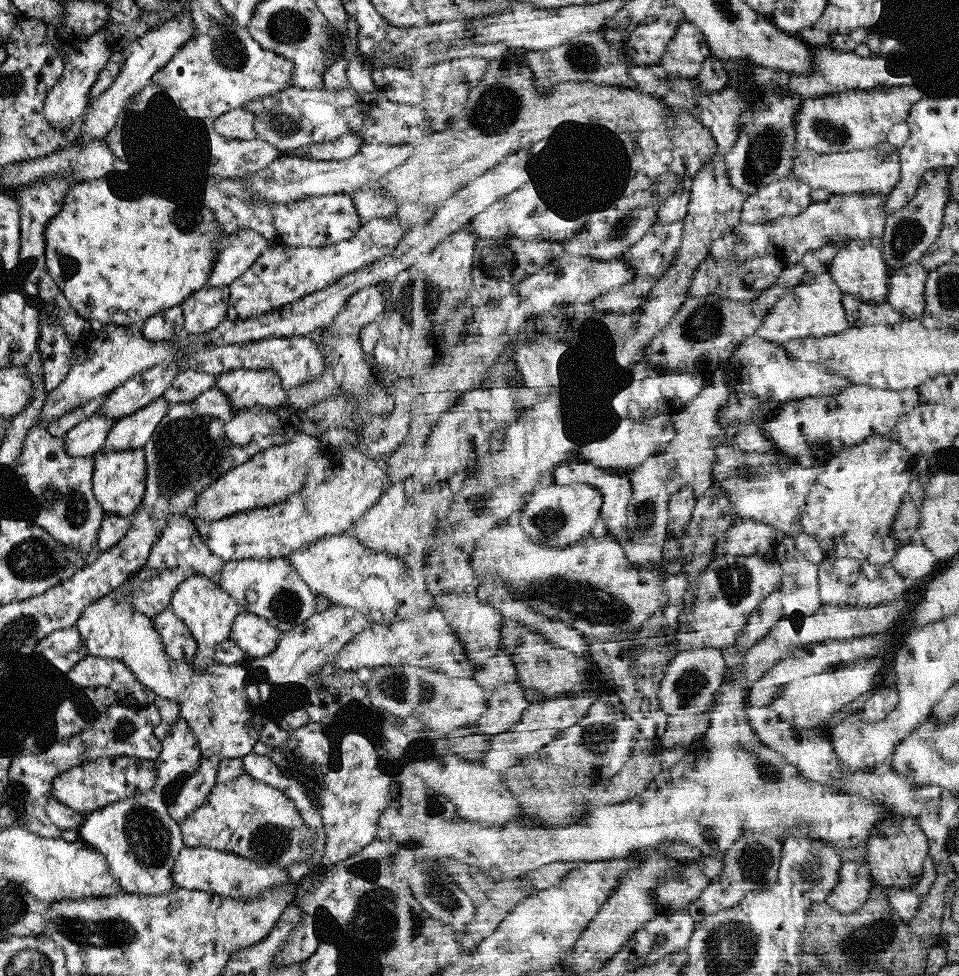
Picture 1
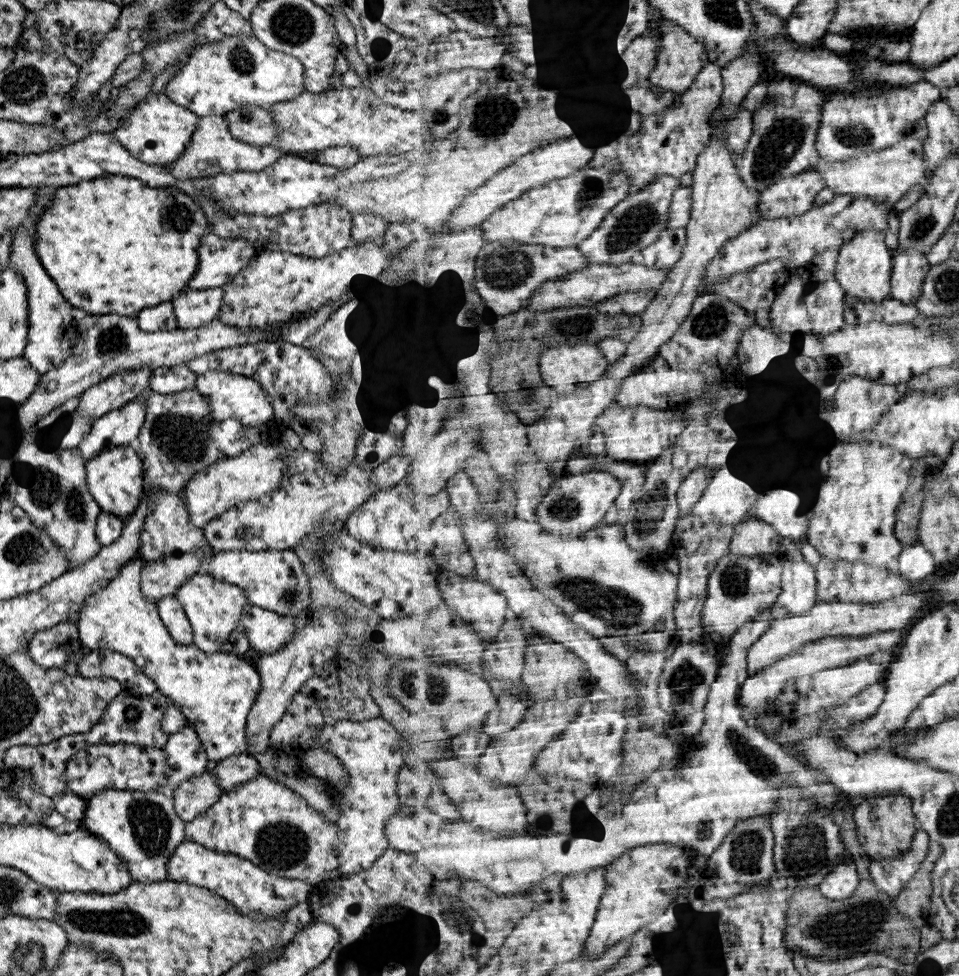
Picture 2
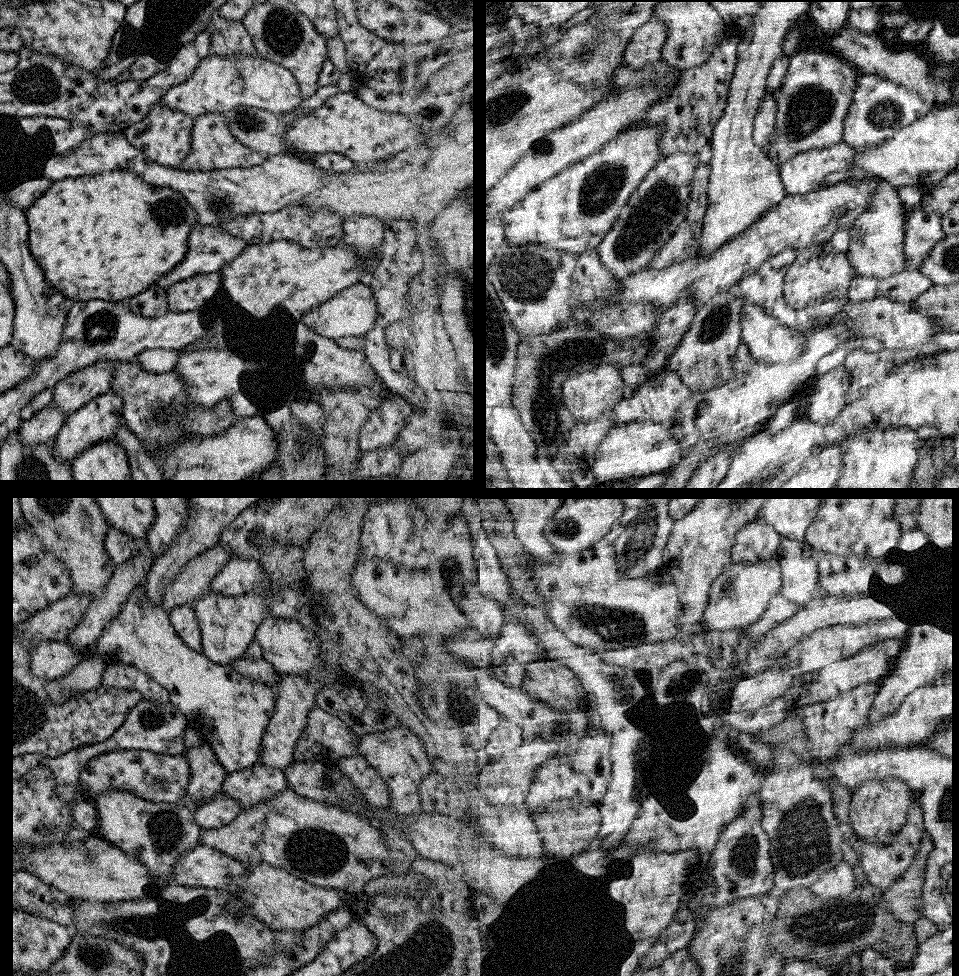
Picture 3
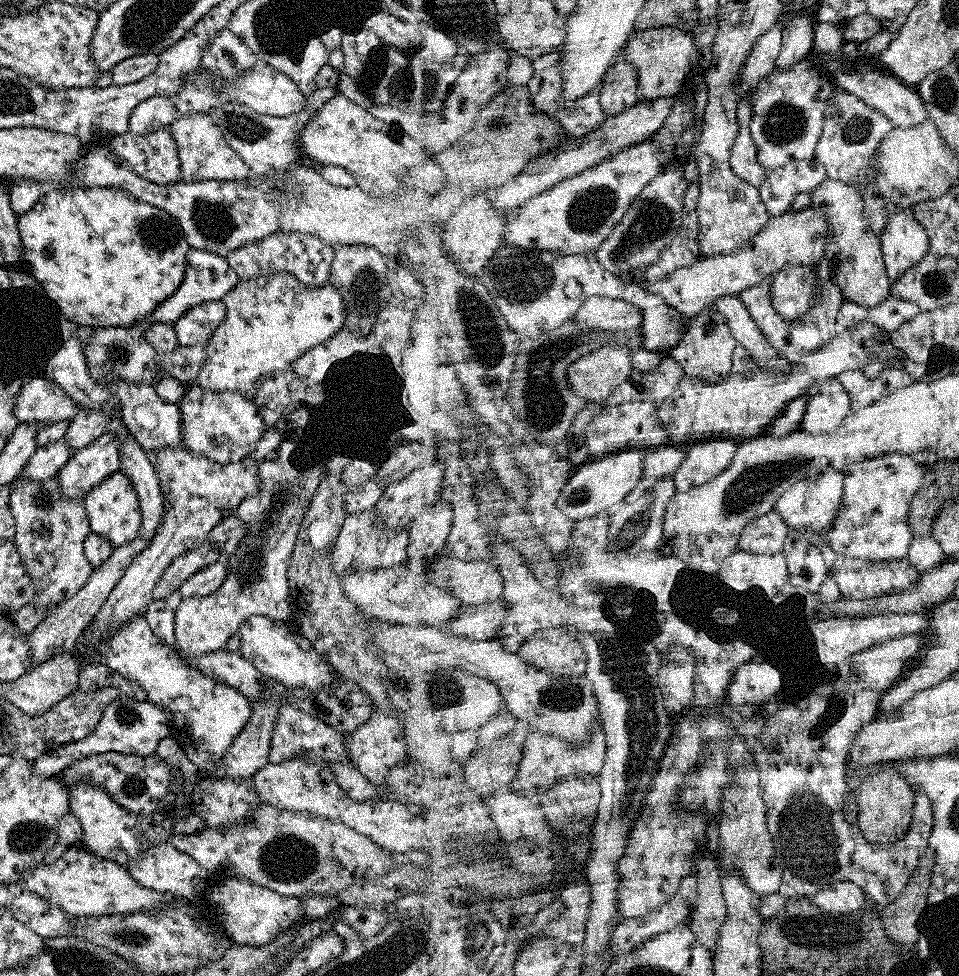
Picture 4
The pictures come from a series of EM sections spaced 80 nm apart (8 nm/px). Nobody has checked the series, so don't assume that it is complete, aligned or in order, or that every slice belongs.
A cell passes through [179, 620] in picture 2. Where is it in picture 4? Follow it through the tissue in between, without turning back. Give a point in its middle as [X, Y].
[160, 617]

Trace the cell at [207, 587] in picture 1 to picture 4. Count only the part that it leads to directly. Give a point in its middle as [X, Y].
[257, 584]

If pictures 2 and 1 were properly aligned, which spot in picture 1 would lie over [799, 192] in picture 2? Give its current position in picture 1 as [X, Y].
[789, 192]

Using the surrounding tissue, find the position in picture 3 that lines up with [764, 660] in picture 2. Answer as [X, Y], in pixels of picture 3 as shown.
[761, 659]

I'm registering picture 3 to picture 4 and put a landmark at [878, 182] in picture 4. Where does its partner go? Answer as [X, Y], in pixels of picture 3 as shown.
[906, 166]

